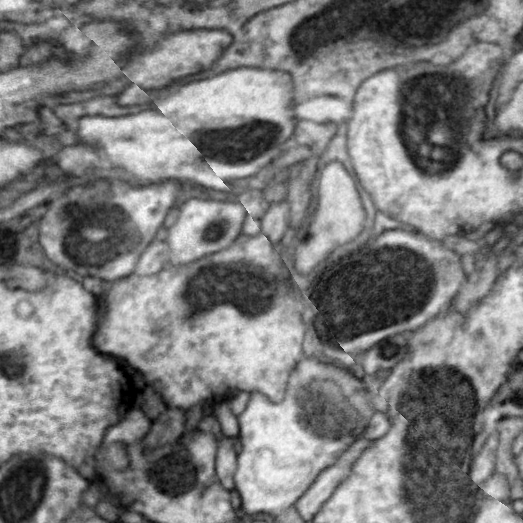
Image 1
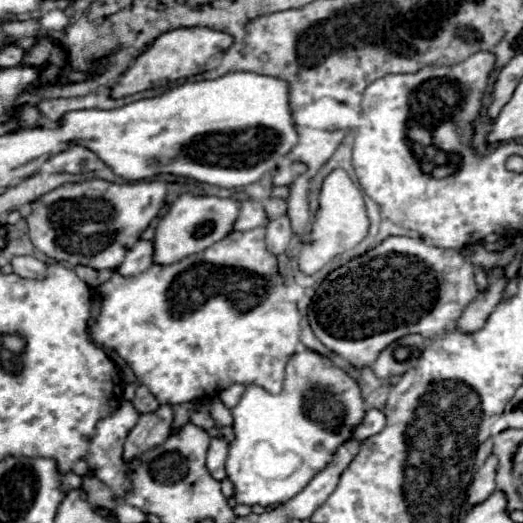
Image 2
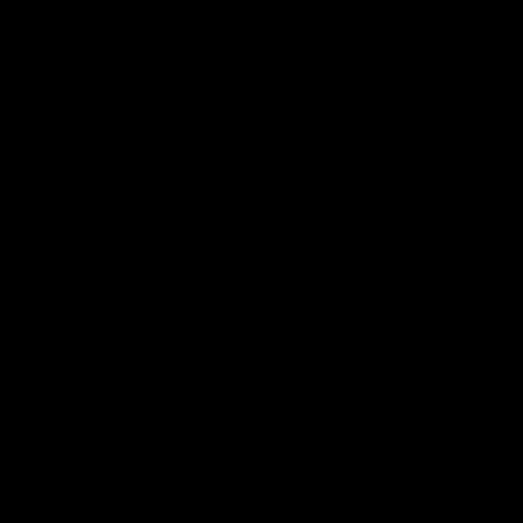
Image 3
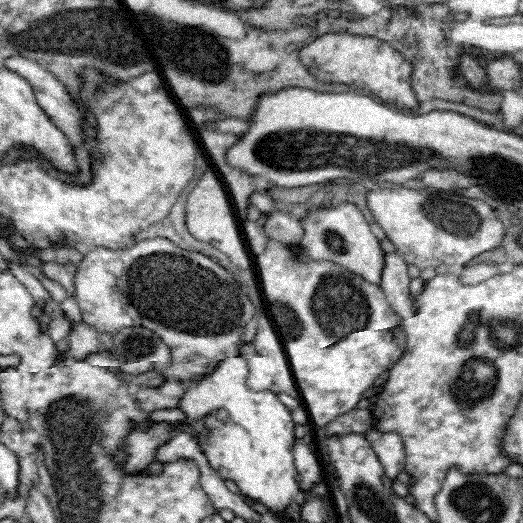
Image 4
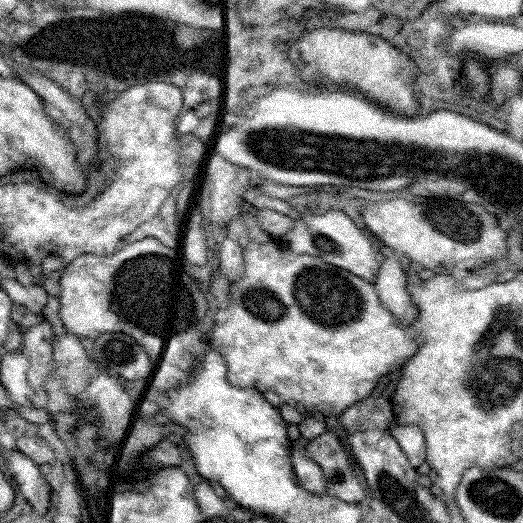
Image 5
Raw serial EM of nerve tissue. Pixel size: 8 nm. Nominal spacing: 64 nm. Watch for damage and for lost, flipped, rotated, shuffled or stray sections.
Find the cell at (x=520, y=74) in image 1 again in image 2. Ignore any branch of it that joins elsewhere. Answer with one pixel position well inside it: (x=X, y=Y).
(x=506, y=81)

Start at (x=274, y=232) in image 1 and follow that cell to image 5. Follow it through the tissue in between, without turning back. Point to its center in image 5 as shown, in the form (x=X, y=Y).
(x=231, y=255)

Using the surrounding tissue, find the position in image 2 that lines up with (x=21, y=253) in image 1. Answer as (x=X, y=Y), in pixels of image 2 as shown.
(x=12, y=243)

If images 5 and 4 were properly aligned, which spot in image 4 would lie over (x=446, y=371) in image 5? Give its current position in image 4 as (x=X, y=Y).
(x=424, y=379)

